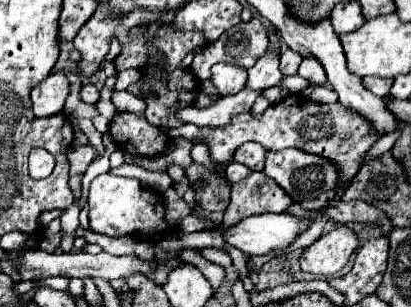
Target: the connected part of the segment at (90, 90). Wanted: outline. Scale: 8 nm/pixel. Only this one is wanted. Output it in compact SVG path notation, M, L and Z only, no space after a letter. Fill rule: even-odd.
M92 83L82 85L82 89L80 89L80 99L82 99L84 103L96 103L96 101L98 101L98 89L96 89L96 85L92 85Z

